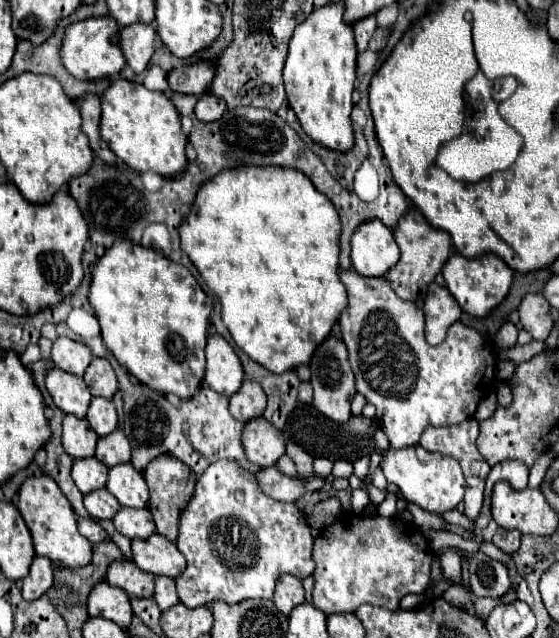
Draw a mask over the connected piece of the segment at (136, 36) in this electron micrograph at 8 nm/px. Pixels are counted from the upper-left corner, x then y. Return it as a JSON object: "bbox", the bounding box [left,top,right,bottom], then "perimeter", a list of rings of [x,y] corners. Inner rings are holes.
{"bbox":[118,23,156,75],"perimeter":[[[142,23],[128,25],[118,31],[126,65],[136,75],[146,69],[146,65],[154,53],[154,33],[156,33],[156,29],[152,25],[142,25]]]}

